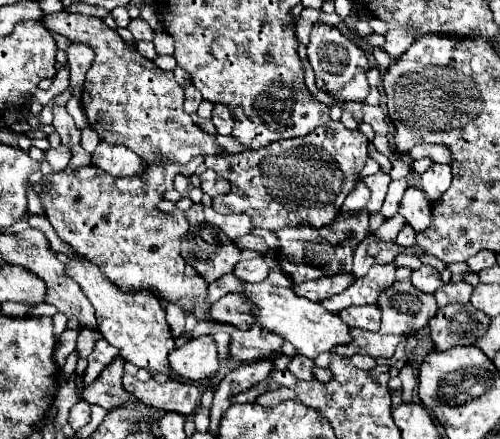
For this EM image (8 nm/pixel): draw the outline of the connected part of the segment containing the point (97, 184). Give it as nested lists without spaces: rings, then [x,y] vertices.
[[[202,155],[186,165],[158,161],[158,165],[146,165],[140,175],[132,177],[114,177],[96,165],[80,167],[76,175],[46,175],[50,193],[42,197],[44,213],[60,239],[76,253],[94,261],[120,289],[130,293],[146,289],[158,301],[176,305],[180,305],[182,297],[190,297],[194,307],[186,313],[194,315],[196,323],[222,325],[210,317],[208,283],[180,257],[180,237],[188,231],[184,213],[164,213],[158,209],[164,191],[174,189],[174,177],[196,171],[202,161]]]

